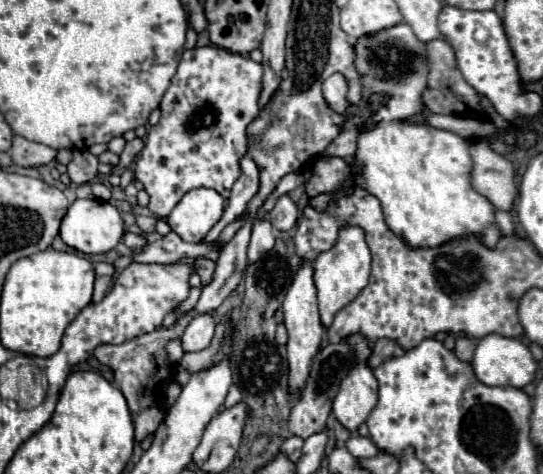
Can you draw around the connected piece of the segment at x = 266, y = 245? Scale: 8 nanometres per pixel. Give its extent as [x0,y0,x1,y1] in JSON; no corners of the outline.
[248,219,274,263]

